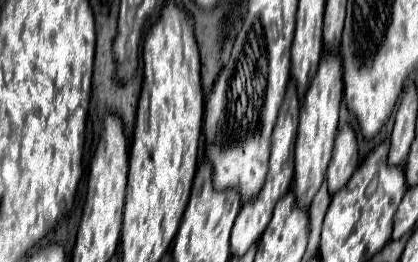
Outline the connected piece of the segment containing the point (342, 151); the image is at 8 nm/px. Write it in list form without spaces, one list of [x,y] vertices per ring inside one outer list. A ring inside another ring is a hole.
[[[344,125],[338,131],[332,161],[330,161],[330,167],[328,167],[328,177],[326,177],[330,195],[334,195],[338,189],[342,189],[348,183],[348,179],[352,177],[356,167],[358,167],[356,135],[354,135],[350,125]]]

